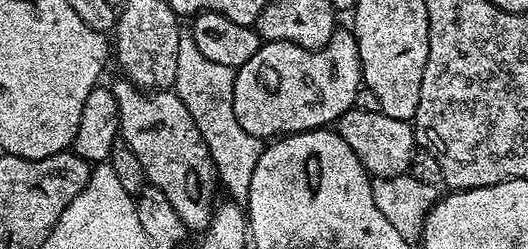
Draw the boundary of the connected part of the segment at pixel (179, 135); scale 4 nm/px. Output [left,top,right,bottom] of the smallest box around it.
[111,78,219,233]

